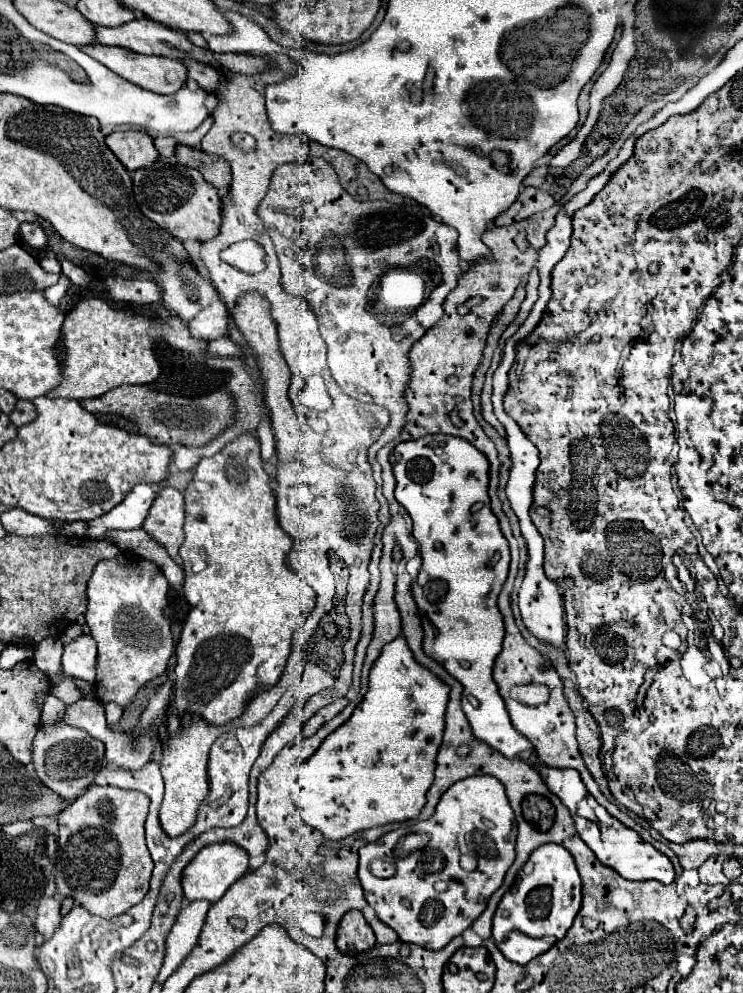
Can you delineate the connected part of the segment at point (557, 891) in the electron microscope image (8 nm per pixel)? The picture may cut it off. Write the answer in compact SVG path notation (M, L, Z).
M546 843L530 855L528 865L518 873L514 885L502 897L492 923L492 939L508 961L526 965L566 935L580 909L580 901L582 881L574 859L560 845Z

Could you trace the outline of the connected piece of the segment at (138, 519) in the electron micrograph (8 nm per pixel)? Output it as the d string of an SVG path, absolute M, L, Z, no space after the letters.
M136 485L126 499L116 505L110 513L104 517L96 517L86 523L86 535L94 541L102 539L106 531L128 531L128 529L140 529L144 519L148 517L150 505L154 503L156 489L152 485Z

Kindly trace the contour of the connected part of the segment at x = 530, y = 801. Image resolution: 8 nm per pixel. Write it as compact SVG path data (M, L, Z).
M530 795L522 801L522 811L524 811L524 819L536 827L536 831L546 833L550 829L550 825L554 823L554 807L550 805L548 799L540 797L540 795Z

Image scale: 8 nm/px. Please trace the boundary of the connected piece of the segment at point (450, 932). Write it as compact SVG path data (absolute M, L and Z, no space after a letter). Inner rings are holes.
M474 775L454 783L442 795L434 815L426 821L406 827L406 831L426 833L430 837L428 845L404 859L394 859L394 877L374 877L370 873L370 861L378 857L394 857L396 841L402 837L402 827L390 831L376 843L360 847L358 877L368 905L376 911L380 921L384 921L398 933L400 941L438 951L474 923L474 919L486 909L486 901L502 885L506 871L514 863L514 811L508 803L504 785L496 777ZM462 853L474 855L478 859L478 869L474 873L466 873L458 865Z

